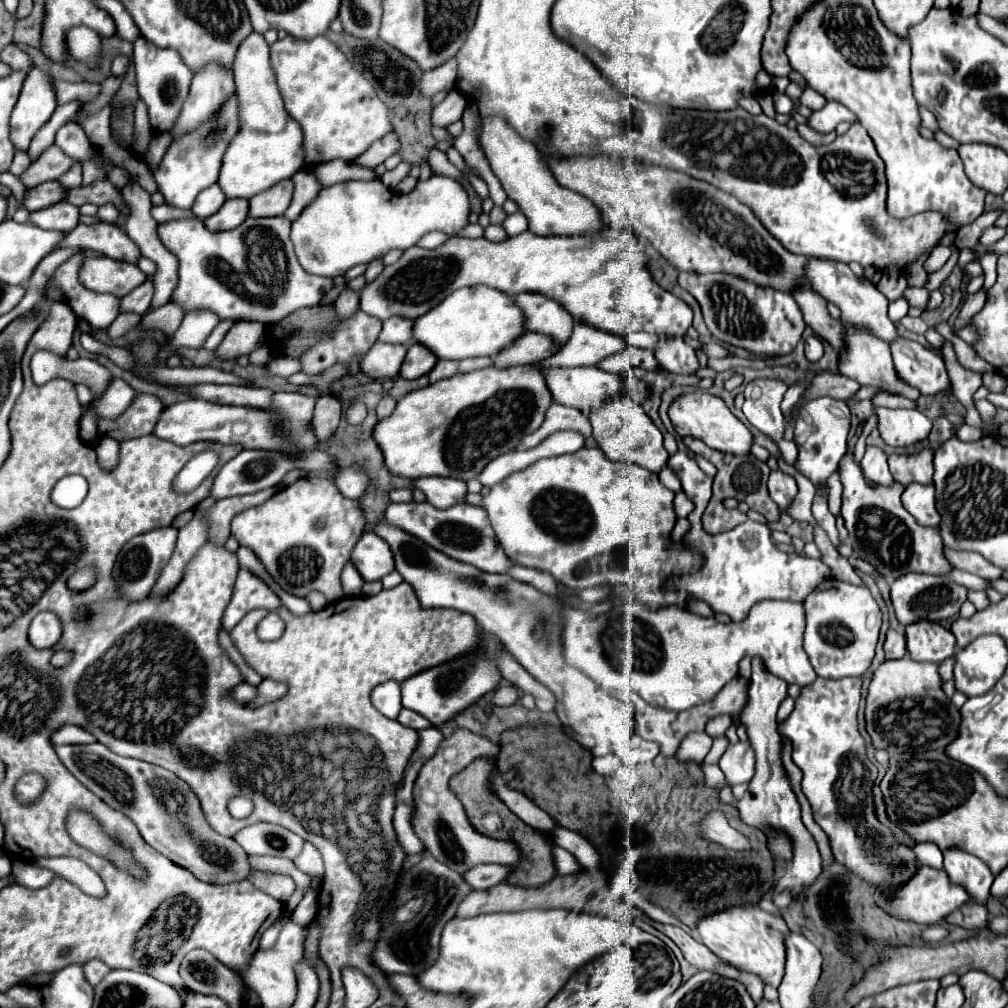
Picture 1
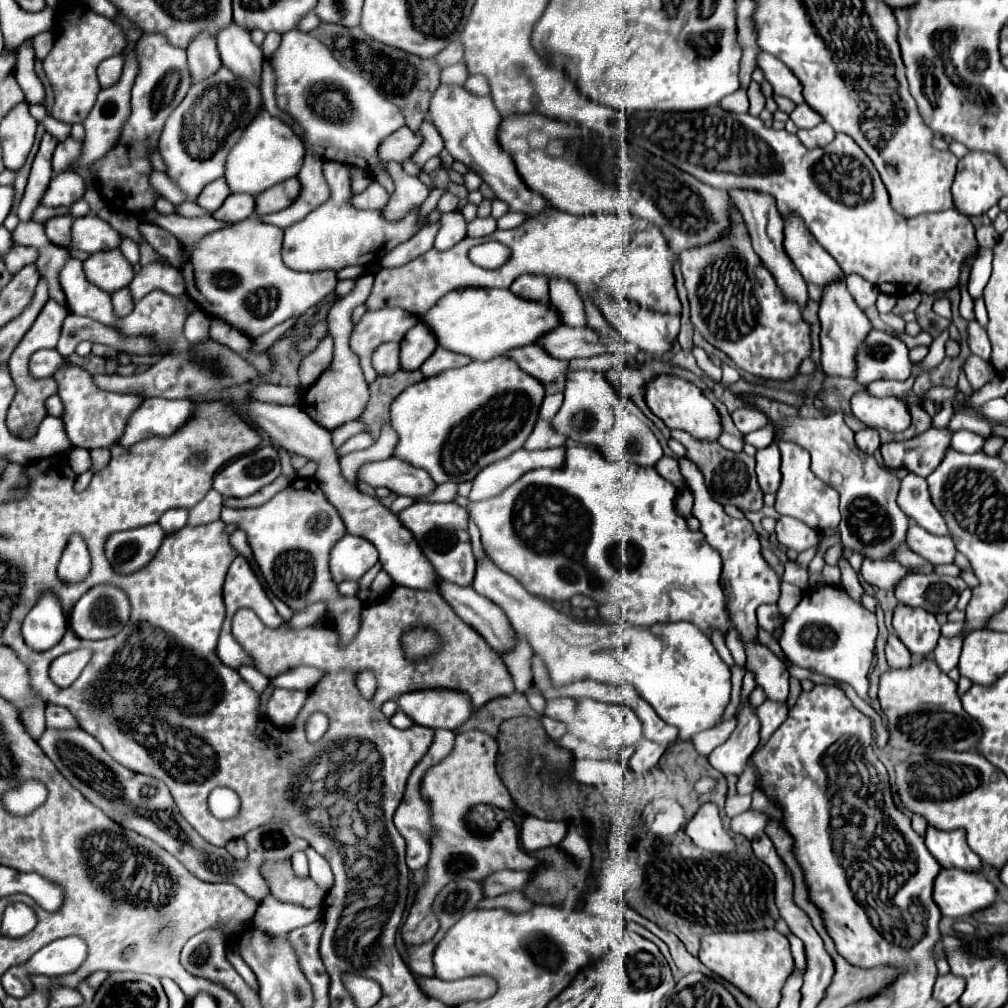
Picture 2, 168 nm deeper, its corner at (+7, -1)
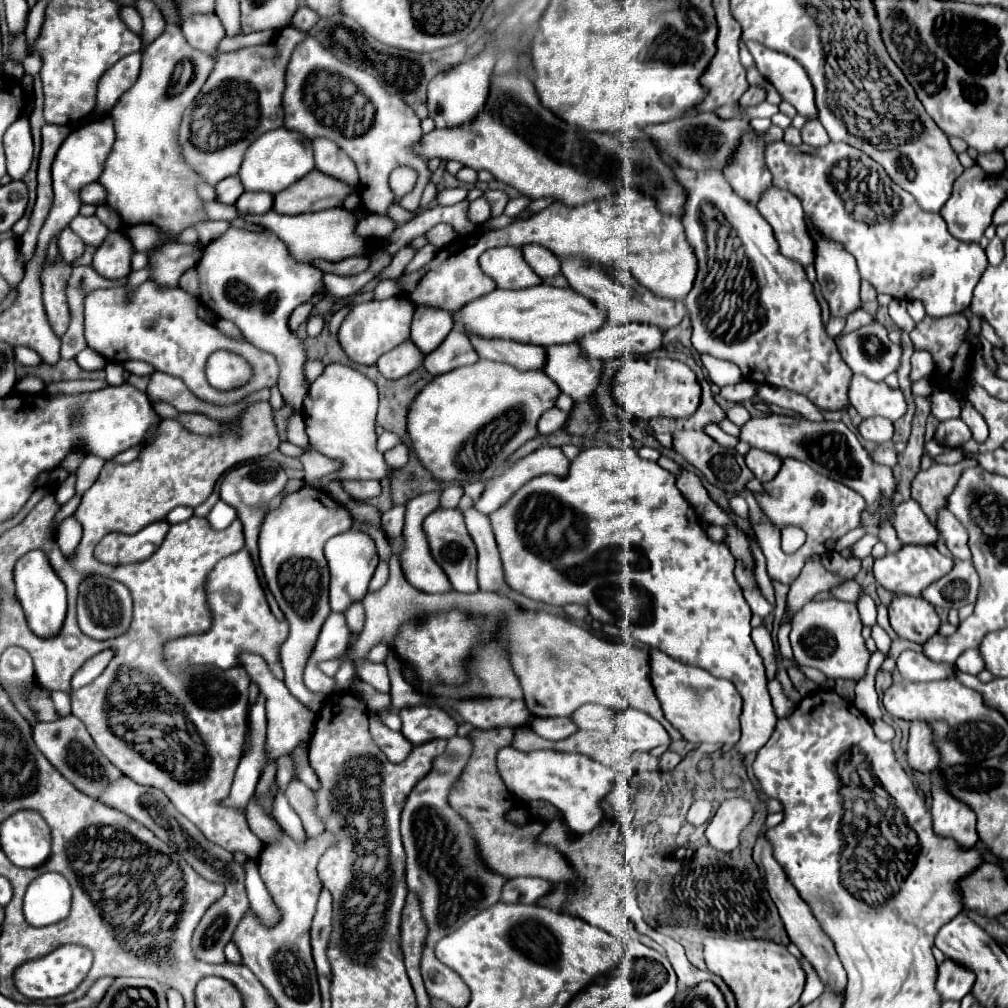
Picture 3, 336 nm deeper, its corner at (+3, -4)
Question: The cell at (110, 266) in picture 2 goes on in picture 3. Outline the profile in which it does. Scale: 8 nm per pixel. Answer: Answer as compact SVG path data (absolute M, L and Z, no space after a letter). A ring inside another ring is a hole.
M110 232L102 246L96 250L92 268L100 276L110 280L124 278L130 274L132 254L134 254L132 242L122 232Z

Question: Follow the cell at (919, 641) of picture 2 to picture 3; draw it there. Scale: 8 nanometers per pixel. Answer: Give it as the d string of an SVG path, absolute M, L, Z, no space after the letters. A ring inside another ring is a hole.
M898 594L888 606L890 626L900 638L910 642L926 642L930 636L938 632L940 618L930 602L920 596Z

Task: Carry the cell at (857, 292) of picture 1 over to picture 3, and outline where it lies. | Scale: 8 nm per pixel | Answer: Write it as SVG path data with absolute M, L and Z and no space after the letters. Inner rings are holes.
M770 186L760 196L758 210L762 218L772 226L784 256L800 262L802 266L814 262L814 242L804 222L802 202L794 194Z

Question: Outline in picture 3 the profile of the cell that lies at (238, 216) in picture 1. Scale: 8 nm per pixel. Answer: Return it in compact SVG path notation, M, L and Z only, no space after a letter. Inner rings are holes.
M244 192L234 206L242 214L266 214L274 206L274 196L264 192Z

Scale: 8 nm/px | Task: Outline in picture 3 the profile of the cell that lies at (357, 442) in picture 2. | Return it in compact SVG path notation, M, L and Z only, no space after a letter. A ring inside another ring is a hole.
M384 432L380 438L378 438L378 450L380 452L388 452L390 448L394 448L394 446L398 446L402 440L396 436L396 434L392 434L392 432Z

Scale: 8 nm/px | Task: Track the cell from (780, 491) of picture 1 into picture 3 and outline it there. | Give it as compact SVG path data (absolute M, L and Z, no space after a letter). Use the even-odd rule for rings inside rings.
M750 448L746 454L746 464L760 482L768 482L776 476L782 466L782 458L758 448Z

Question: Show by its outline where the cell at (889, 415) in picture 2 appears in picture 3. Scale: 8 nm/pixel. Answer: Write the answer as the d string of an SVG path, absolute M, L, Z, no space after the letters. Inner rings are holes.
M854 374L850 380L850 404L862 418L884 416L898 420L906 412L906 402L900 388L890 388L886 382L872 382L862 374Z

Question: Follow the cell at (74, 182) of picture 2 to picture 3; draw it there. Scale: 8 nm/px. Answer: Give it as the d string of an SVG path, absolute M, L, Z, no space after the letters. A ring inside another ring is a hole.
M98 182L94 184L88 184L86 188L82 188L82 202L84 204L104 204L106 202L106 192L104 192L104 186L100 186Z

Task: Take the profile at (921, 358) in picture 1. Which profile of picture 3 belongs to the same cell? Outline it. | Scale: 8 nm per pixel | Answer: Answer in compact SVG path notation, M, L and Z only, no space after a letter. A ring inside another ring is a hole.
M872 322L848 334L834 338L842 360L854 374L864 374L870 380L884 380L900 366L902 350L886 336L886 328L880 322Z

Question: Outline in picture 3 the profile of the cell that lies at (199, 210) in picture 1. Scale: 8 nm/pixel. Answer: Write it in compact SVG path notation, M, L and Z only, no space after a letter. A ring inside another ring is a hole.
M238 176L224 178L222 182L216 184L218 202L224 202L224 204L234 204L240 198L242 192L244 192L244 186L242 186L242 182L240 182Z

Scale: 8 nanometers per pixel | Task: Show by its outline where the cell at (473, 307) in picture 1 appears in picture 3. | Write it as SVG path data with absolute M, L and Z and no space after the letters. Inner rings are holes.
M538 284L524 290L492 290L490 294L468 302L454 316L456 322L482 338L508 338L524 344L552 346L552 344L572 344L576 338L584 338L590 330L600 330L606 324L604 314L594 302L572 288L554 288Z

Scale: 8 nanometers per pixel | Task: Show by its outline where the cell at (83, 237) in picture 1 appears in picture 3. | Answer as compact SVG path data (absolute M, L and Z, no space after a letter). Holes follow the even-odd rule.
M78 214L76 218L72 218L72 222L68 226L74 234L78 234L84 240L84 244L100 246L108 234L108 228L96 216L80 216Z

